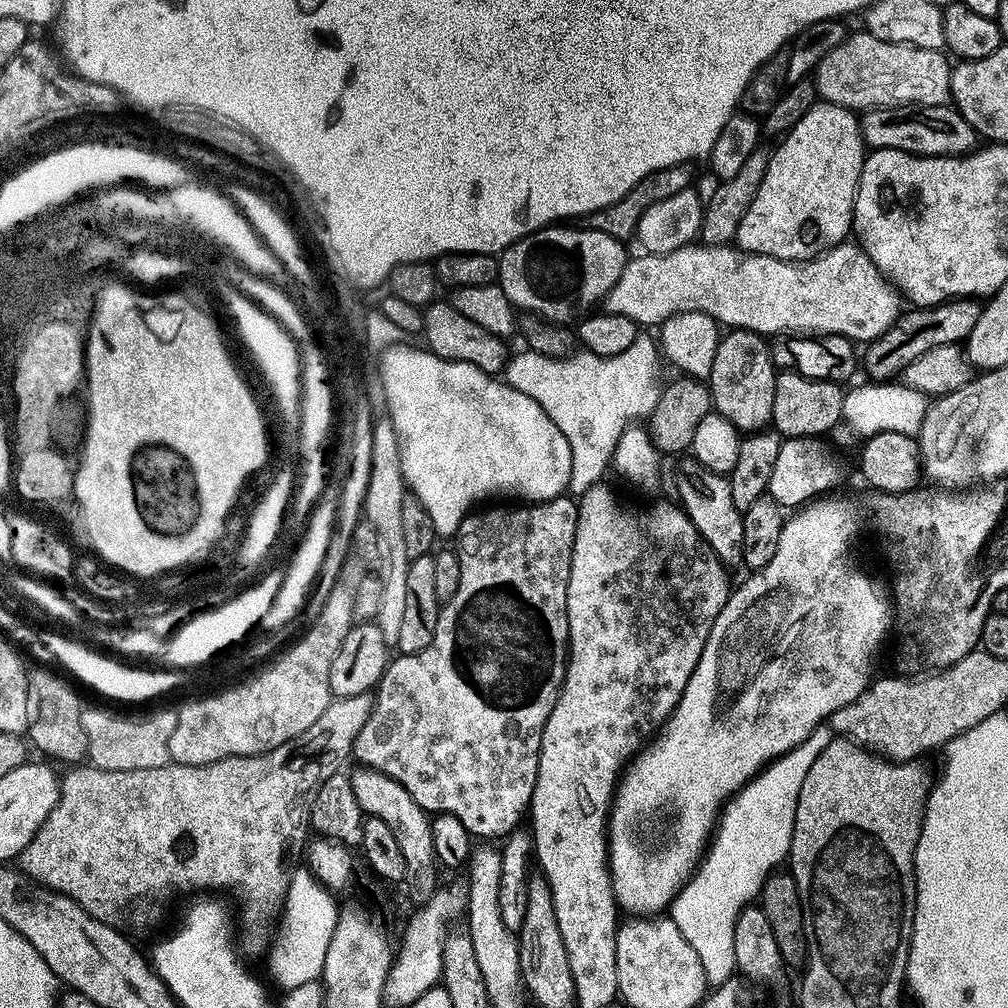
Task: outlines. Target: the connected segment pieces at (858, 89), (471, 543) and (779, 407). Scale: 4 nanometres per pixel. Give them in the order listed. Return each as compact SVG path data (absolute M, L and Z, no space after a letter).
M868 31L845 35L838 46L828 49L814 69L817 97L840 108L906 108L921 104L938 106L952 98L952 69L941 50L922 49L902 42L882 42Z
M571 495L555 496L552 500L528 502L524 508L488 508L485 512L473 511L465 516L454 537L454 551L462 578L458 578L458 590L454 598L443 601L438 622L434 626L434 638L426 650L418 650L409 656L397 655L389 659L379 684L374 689L372 712L362 730L354 738L351 755L357 765L373 768L398 782L418 802L423 812L439 814L445 812L458 818L473 838L497 836L503 838L519 827L525 819L532 802L532 791L538 774L538 758L542 730L550 710L560 693L564 672L568 668L568 615L566 614L566 586L570 582L570 558L574 546L574 534L578 522L579 503Z
M795 370L781 371L777 375L771 427L779 432L781 437L810 436L820 438L825 435L823 432L828 432L836 423L841 423L845 389L840 389L838 385L832 384L836 382L831 379L813 376Z

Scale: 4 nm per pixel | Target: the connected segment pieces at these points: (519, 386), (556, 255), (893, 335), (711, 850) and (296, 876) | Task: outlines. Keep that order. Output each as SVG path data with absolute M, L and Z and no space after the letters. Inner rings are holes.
M637 334L634 343L612 357L600 357L596 353L587 350L573 351L569 356L550 357L546 354L538 354L527 350L520 350L520 353L513 355L504 365L503 379L514 390L534 398L542 410L562 430L562 438L570 442L570 482L567 491L573 497L578 498L590 486L601 483L605 479L604 471L609 471L612 456L616 453L618 442L624 431L641 416L651 416L654 406L658 406L662 380L656 377L656 370L661 362L658 357L658 344L644 334Z
M545 226L539 232L523 236L517 244L511 244L509 248L499 253L500 279L498 283L513 308L540 316L544 320L553 320L555 324L567 325L583 317L585 313L595 309L603 301L608 291L614 286L614 282L618 282L624 267L628 265L630 252L624 249L627 248L625 241L610 238L610 234L602 234L587 226L564 227L568 226Z
M953 298L944 301L943 304L934 304L931 306L916 306L911 310L905 311L894 323L876 340L867 345L864 352L864 368L868 371L867 379L872 382L888 382L893 378L899 377L906 366L910 366L916 358L922 358L926 350L934 350L934 346L946 346L947 344L960 344L966 341L968 335L974 330L978 323L982 304L976 298Z
M827 723L818 725L801 744L773 760L731 797L721 811L714 835L695 872L672 899L670 918L682 930L682 938L694 946L694 954L698 954L708 973L709 985L722 984L733 975L729 957L712 956L712 952L730 954L734 950L734 922L740 909L759 897L764 881L783 865L780 864L783 860L785 863L789 859L798 790L802 790L810 766L814 766L814 758L826 750L833 738Z
M306 866L292 870L289 875L287 894L282 901L280 919L282 922L278 932L273 935L267 956L268 972L271 978L279 984L283 991L296 989L306 982L317 981L324 973L327 947L330 946L330 938L334 934L334 926L337 924L339 907L332 898L333 893L327 889L319 879Z

